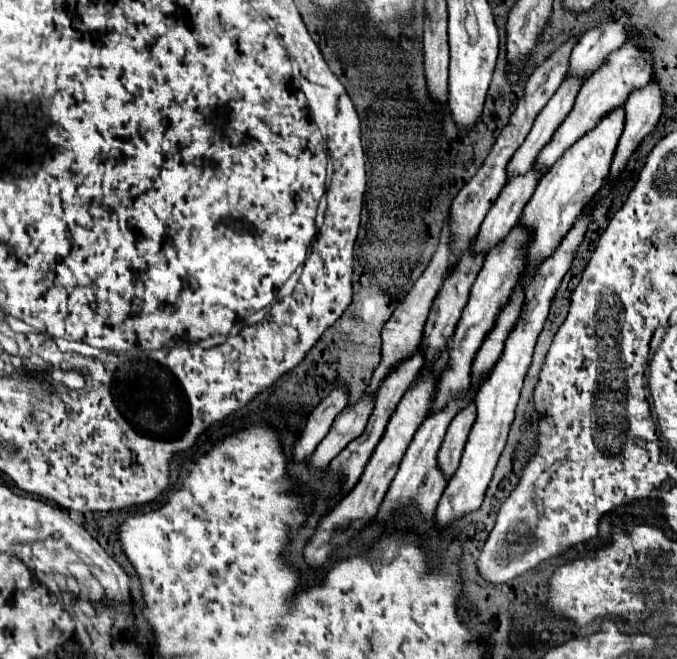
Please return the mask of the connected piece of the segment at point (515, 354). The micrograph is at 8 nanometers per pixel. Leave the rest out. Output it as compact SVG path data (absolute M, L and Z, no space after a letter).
M594 200L588 204L588 208L584 208L584 212L578 216L576 224L572 226L572 232L568 232L568 236L564 236L564 240L560 242L560 248L556 250L556 256L550 256L548 260L544 260L540 272L534 276L534 280L530 280L528 292L526 292L526 308L524 308L524 316L520 316L520 324L512 330L512 336L508 336L504 352L496 364L496 368L492 370L492 376L484 382L484 386L480 386L474 404L476 404L476 422L470 430L462 460L460 460L460 470L456 470L456 476L448 482L440 504L436 508L436 522L442 524L452 524L458 518L464 518L466 514L474 512L480 508L486 488L492 480L492 472L496 468L496 462L506 446L506 438L508 438L508 430L510 424L514 420L514 410L520 398L520 390L522 390L522 382L526 376L526 370L530 366L532 360L532 350L536 344L536 338L542 330L544 318L548 316L548 308L550 308L550 300L556 292L556 288L560 286L560 280L564 278L564 274L568 272L568 264L572 262L572 252L576 252L576 244L580 244L580 240L584 238L584 220L588 216L588 212L592 210Z

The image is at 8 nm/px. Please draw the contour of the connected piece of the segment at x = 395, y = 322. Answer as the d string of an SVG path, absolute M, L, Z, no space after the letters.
M444 224L444 232L442 232L442 240L440 240L440 248L436 250L436 256L430 260L428 268L424 270L424 274L416 280L414 288L408 292L408 296L404 298L402 304L396 306L392 318L384 324L382 328L382 360L378 364L378 368L374 370L372 374L372 380L370 384L366 386L366 392L372 396L376 396L378 388L380 388L380 382L388 376L388 372L392 372L400 362L408 360L416 350L418 350L418 344L420 344L420 336L422 336L422 328L424 328L424 320L428 318L428 312L432 308L432 300L436 298L442 282L444 282L444 276L446 276L446 268L448 268L448 262L450 262L450 232L448 232L448 224Z

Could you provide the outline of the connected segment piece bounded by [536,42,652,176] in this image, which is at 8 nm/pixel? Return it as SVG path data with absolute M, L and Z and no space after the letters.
M626 42L620 50L616 50L604 68L600 68L598 72L594 72L580 88L574 108L570 110L570 114L564 118L564 122L558 126L558 130L554 132L552 140L540 150L538 158L536 158L536 172L540 176L544 176L552 164L556 164L560 160L560 156L572 146L576 144L584 134L588 134L590 130L596 128L596 124L608 116L612 110L624 106L628 102L628 96L638 90L644 88L650 82L650 74L652 74L652 58L648 52L640 50L640 44L634 42Z

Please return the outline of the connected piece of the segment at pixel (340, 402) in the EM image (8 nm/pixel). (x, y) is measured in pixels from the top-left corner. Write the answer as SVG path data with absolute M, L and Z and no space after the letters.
M336 388L330 392L330 396L326 396L308 416L308 422L304 426L304 430L300 432L298 440L292 446L292 460L294 462L302 462L304 458L308 458L316 446L322 442L322 438L328 434L336 414L348 404L348 396L346 390Z

